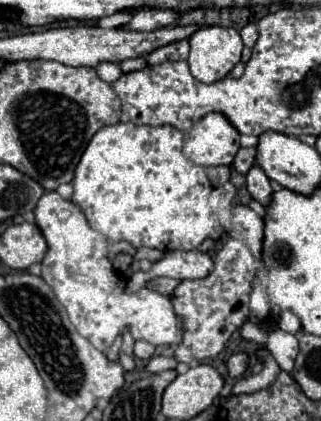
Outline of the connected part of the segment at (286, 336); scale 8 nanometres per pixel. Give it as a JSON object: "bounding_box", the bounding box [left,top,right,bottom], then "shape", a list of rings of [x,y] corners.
{"bounding_box":[267,330,299,372],"shape":[[[275,330],[275,332],[269,334],[267,350],[271,352],[271,356],[275,358],[275,362],[279,364],[281,370],[291,372],[293,370],[295,356],[299,352],[297,336],[295,334],[289,334],[289,332],[283,332],[283,330]]]}

